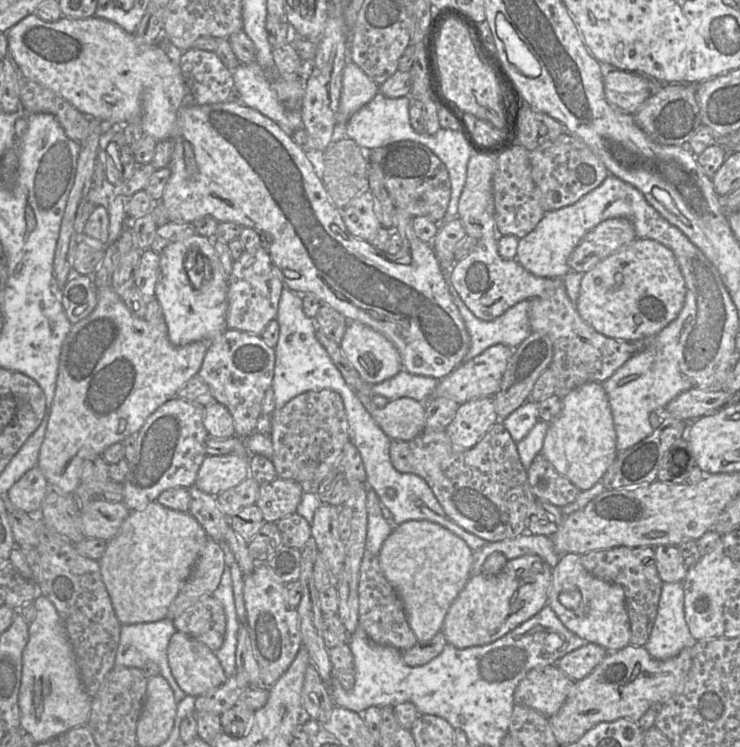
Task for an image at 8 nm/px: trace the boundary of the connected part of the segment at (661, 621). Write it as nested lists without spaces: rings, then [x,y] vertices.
[[[683,582],[663,583],[655,623],[644,645],[653,658],[667,660],[695,644],[685,620],[684,602]]]

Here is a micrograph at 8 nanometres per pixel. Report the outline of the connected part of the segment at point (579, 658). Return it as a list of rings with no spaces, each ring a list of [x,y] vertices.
[[[588,642],[560,658],[556,665],[573,681],[578,681],[589,675],[594,668],[608,655],[602,646]]]

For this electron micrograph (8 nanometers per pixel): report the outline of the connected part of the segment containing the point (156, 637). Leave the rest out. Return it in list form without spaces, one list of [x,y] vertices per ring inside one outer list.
[[[167,618],[156,622],[121,625],[115,666],[141,669],[146,662],[154,662],[173,691],[173,686],[178,684],[168,664],[167,648],[176,632],[173,621]]]

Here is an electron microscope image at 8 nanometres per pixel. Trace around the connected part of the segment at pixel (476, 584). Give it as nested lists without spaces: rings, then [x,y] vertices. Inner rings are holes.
[[[528,554],[508,560],[498,574],[485,575],[481,573],[470,577],[444,618],[441,632],[445,635],[447,643],[459,649],[486,645],[503,637],[535,616],[548,603],[548,593],[552,584],[552,570],[553,568],[543,558]]]

